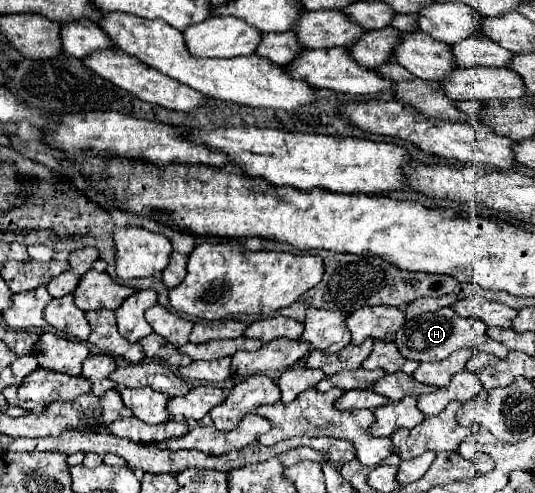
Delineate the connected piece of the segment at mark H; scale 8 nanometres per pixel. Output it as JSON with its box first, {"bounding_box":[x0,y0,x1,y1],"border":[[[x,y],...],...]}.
{"bounding_box":[395,308,509,362],"border":[[[441,308],[437,312],[421,314],[421,316],[415,316],[413,320],[407,320],[399,328],[395,344],[405,358],[415,360],[415,362],[445,360],[451,352],[455,352],[459,348],[473,348],[473,350],[481,350],[481,352],[487,352],[493,356],[505,356],[509,352],[501,342],[495,342],[487,336],[487,326],[481,320],[461,318],[453,312],[453,308]]]}

